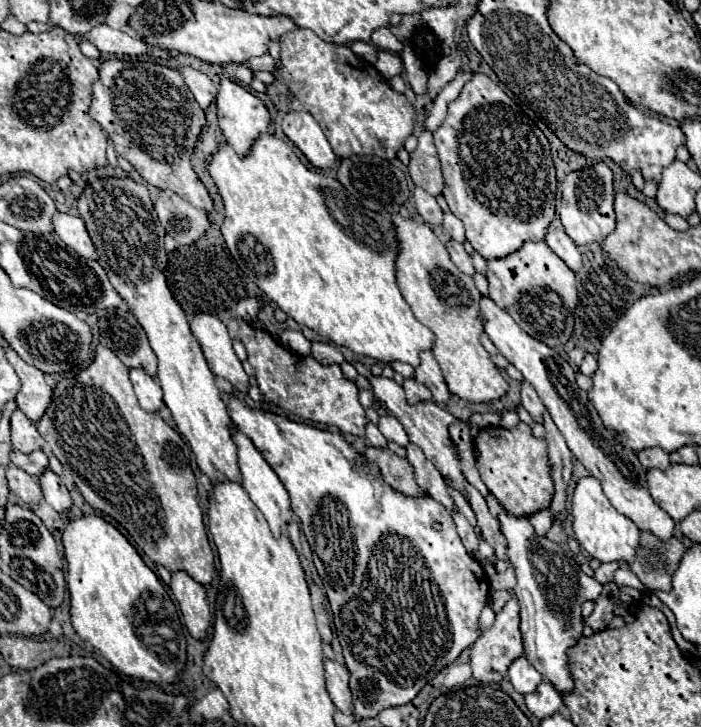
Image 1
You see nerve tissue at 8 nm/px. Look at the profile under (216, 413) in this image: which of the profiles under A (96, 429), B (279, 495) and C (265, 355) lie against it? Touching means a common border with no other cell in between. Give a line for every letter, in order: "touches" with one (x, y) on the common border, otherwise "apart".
A: touches (185, 440)
B: touches (236, 453)
C: apart

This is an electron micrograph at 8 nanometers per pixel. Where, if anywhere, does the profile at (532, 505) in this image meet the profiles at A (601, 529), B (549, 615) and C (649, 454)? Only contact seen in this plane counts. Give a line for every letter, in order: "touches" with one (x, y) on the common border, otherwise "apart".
A: apart
B: touches (513, 514)
C: apart

